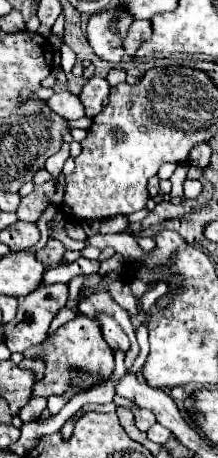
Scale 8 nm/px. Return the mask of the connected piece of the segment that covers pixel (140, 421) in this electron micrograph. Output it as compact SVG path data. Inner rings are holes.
M135 409L135 427L139 431L147 431L155 423L155 415L149 409Z

